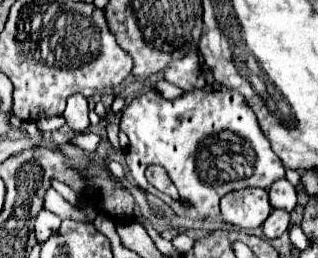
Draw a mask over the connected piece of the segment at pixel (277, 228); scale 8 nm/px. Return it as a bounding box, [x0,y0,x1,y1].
[261,209,289,239]

